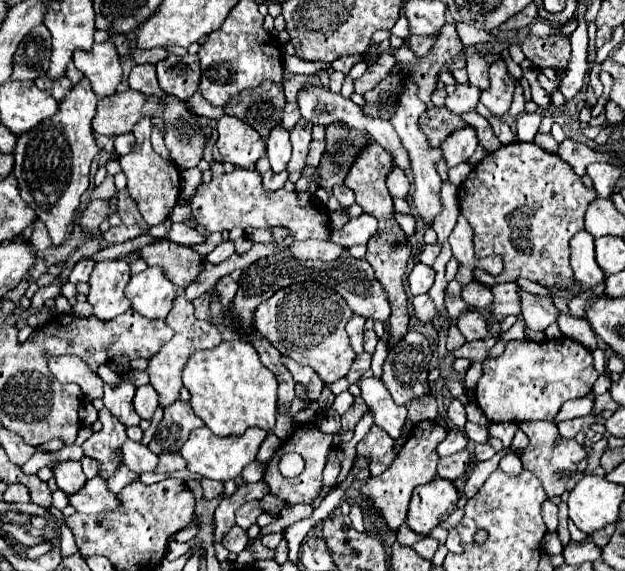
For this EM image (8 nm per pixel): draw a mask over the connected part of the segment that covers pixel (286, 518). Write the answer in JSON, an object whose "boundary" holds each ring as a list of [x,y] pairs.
{"boundary":[[[287,505],[287,507],[279,513],[279,519],[277,519],[277,521],[273,521],[273,523],[267,525],[267,527],[261,527],[259,537],[267,535],[267,533],[273,533],[273,531],[283,531],[285,527],[293,525],[295,521],[309,517],[311,513],[313,513],[313,507],[311,507],[311,505]]]}

